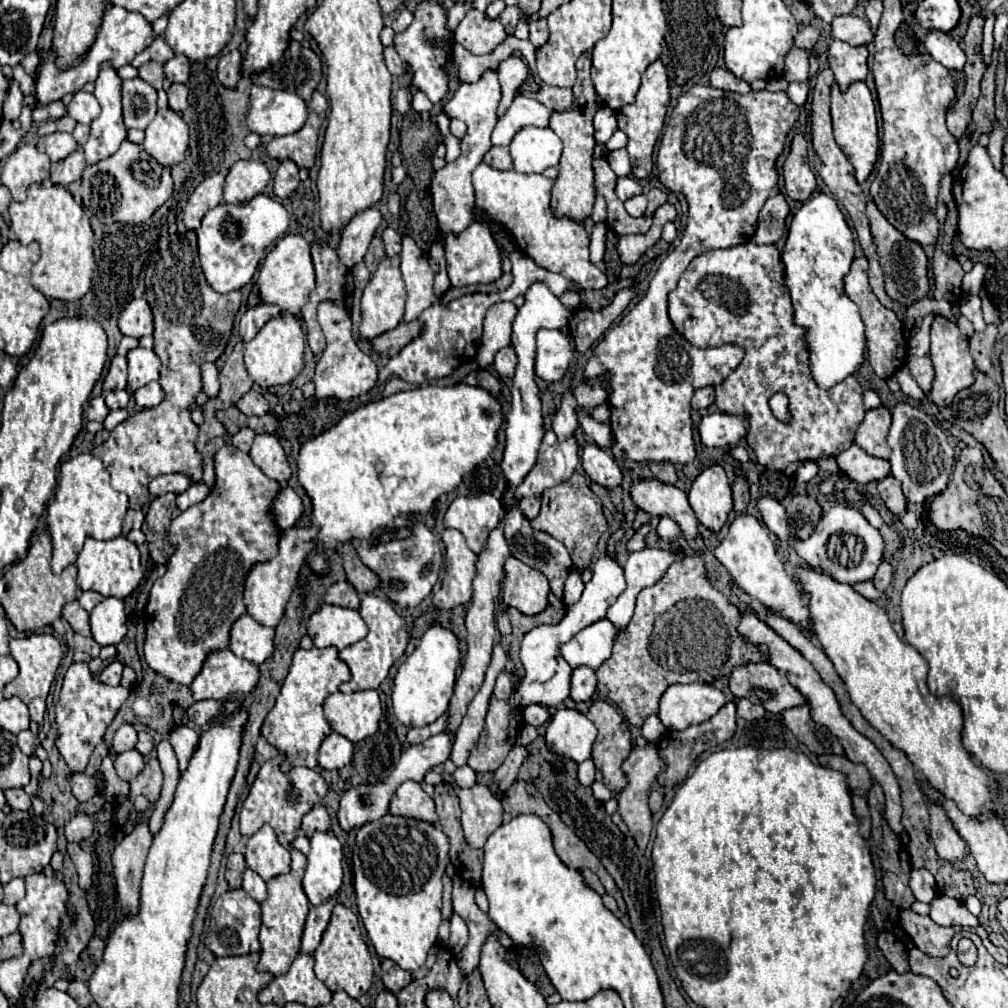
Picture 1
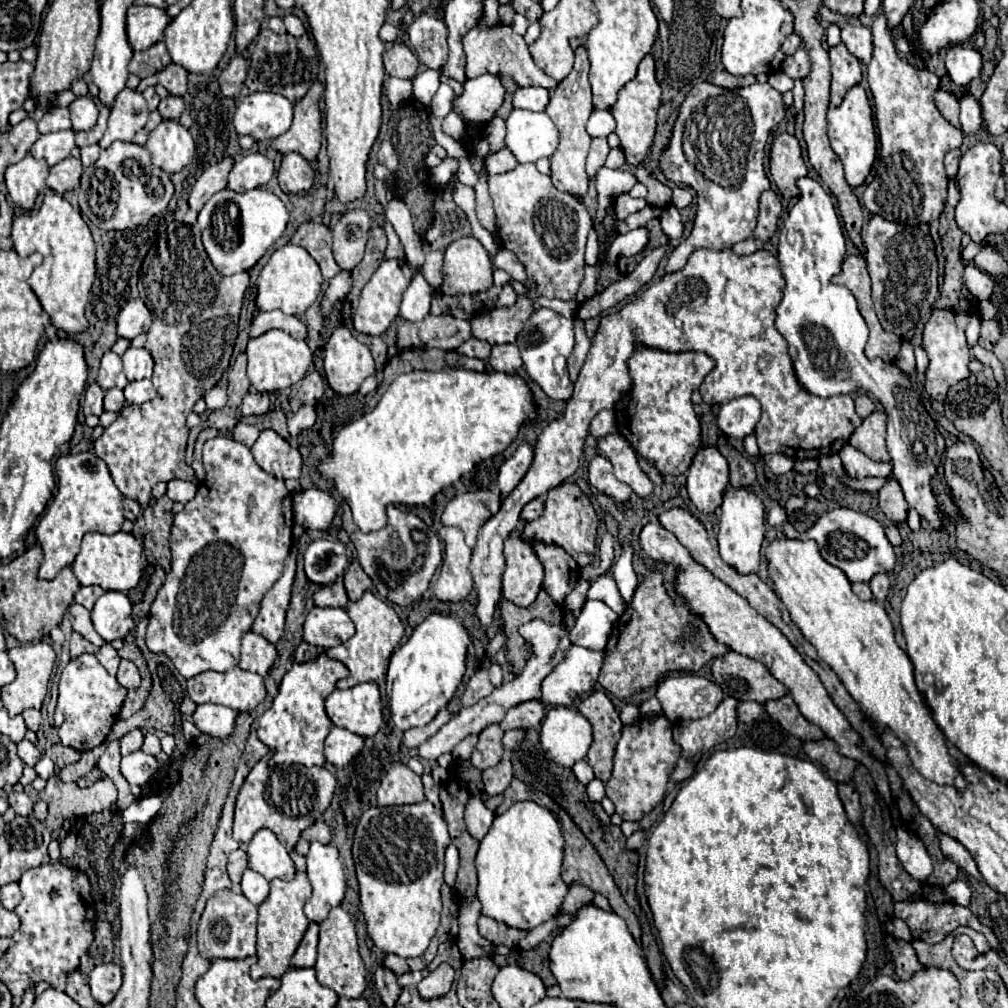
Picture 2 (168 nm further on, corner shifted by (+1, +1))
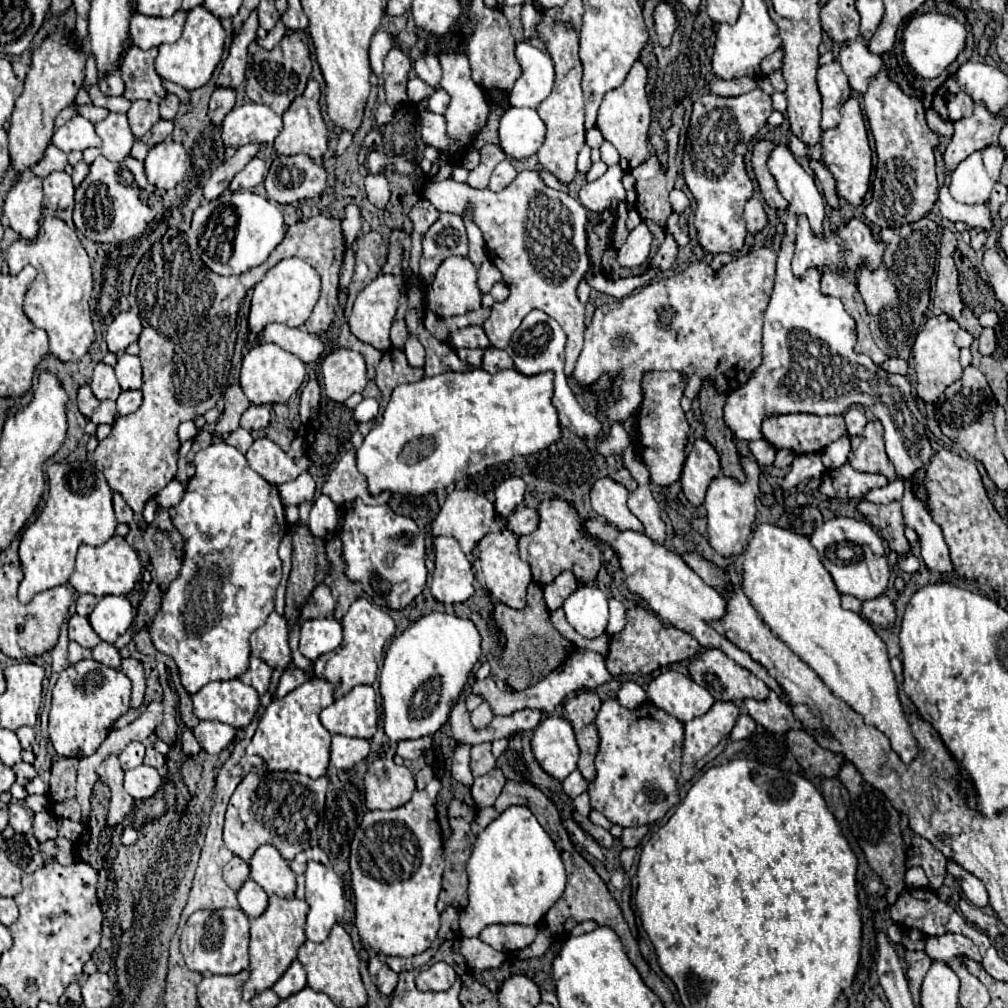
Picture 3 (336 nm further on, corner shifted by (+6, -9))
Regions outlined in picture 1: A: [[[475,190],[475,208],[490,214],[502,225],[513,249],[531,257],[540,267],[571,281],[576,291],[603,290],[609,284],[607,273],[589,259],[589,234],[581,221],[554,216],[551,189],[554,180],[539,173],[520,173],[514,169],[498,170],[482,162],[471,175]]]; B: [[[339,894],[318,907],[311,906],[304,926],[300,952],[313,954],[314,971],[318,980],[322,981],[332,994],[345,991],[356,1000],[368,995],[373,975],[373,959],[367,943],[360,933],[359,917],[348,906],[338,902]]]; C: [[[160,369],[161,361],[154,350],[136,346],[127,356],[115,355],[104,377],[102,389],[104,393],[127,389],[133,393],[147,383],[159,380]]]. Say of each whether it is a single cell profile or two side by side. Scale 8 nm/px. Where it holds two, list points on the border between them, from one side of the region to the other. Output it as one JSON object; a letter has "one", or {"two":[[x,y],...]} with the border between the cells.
{"A":"one","B":{"two":[[337,901],[331,909],[329,920],[323,930],[319,945],[313,953]]},"C":{"two":[[127,356],[126,385],[128,388]]}}

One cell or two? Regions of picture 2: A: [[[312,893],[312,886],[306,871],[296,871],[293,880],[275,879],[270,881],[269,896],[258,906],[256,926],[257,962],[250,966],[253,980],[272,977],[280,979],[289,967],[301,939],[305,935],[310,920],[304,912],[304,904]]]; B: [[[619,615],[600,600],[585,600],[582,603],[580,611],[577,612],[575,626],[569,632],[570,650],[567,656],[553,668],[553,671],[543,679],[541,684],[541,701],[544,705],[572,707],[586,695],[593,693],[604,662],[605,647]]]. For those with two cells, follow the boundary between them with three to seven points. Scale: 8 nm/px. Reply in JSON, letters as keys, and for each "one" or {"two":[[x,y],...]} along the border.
{"A":"one","B":{"two":[[570,645],[582,646],[603,653]]}}

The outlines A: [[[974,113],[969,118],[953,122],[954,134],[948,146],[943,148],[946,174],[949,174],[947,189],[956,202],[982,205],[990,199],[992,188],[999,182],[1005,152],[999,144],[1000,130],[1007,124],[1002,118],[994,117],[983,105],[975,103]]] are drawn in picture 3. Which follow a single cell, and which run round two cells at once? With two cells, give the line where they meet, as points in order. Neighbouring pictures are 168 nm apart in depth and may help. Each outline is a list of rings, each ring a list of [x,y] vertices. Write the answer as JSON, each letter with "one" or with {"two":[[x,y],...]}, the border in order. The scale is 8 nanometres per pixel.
{"A":{"two":[[998,143],[985,145],[980,149],[972,151],[948,173]]}}

